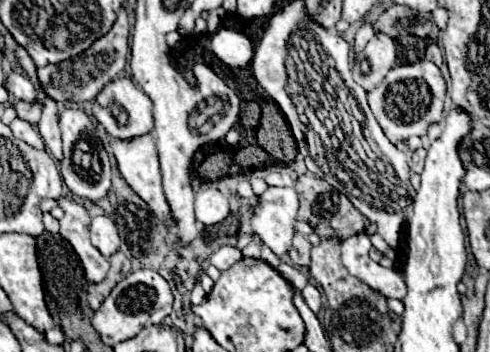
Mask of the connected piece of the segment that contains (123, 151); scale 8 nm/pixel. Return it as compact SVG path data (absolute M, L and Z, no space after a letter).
M143 134L139 138L129 138L129 140L113 138L111 140L111 148L113 148L113 154L117 158L119 172L121 172L123 180L133 188L135 194L139 194L149 204L149 208L155 212L155 216L159 220L169 218L169 206L167 206L167 200L165 200L165 194L163 194L163 186L161 186L159 158L157 158L157 146L155 146L153 136L151 134Z

